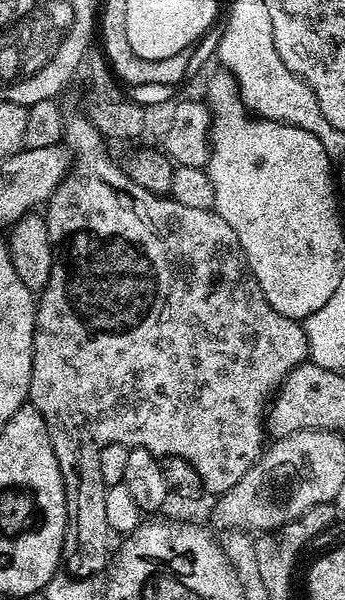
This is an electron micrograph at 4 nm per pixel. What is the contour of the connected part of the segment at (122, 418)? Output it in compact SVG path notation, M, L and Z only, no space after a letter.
M80 117L80 119L70 118L68 122L66 122L63 143L64 146L69 148L73 160L69 174L66 175L61 184L55 188L53 196L51 196L48 203L44 204L43 207L47 233L51 233L53 264L51 265L51 273L49 274L49 280L47 281L45 290L40 292L39 302L37 303L37 316L35 317L35 329L33 330L31 385L29 386L28 402L38 411L38 413L40 413L43 417L43 421L47 425L47 433L51 437L51 445L53 446L53 452L55 453L55 461L59 461L59 473L63 473L63 489L65 490L65 504L67 505L67 529L65 530L65 554L63 556L64 570L68 572L72 578L89 581L94 578L92 575L97 575L100 571L102 574L102 572L106 570L107 564L111 559L111 547L109 551L108 545L105 544L108 539L111 539L111 532L107 525L107 513L103 509L106 485L103 481L103 473L99 473L98 453L107 445L115 445L118 443L119 445L123 445L130 449L142 447L143 449L152 451L153 454L158 457L166 455L181 457L185 461L189 462L194 467L195 471L199 473L204 490L208 492L209 495L210 493L213 494L213 497L220 497L224 495L225 492L230 491L230 489L233 488L233 486L251 470L253 464L257 462L259 456L262 454L263 444L267 439L267 408L273 396L276 395L278 387L281 386L281 382L286 379L295 368L306 362L306 360L310 358L310 354L304 326L302 326L298 320L287 317L283 313L279 313L272 305L270 305L267 301L267 297L263 297L263 289L259 289L259 285L253 279L253 274L249 272L249 266L245 260L245 254L239 245L239 237L235 237L235 229L231 229L231 225L227 225L227 221L223 221L223 217L219 217L216 211L212 209L187 209L187 205L179 205L179 201L175 201L171 197L156 195L147 189L143 189L143 185L135 185L135 181L131 181L131 177L127 177L127 173L122 167L120 167L120 165L116 162L112 163L112 161L105 156L105 146L107 146L106 140L102 138L102 135L97 131L95 125L89 123L89 120L85 117Z

